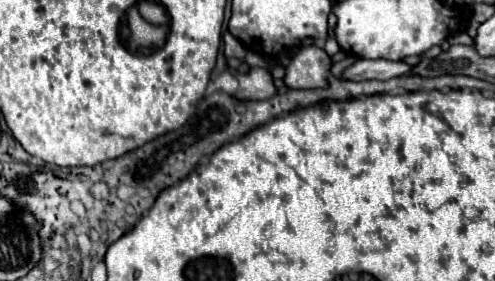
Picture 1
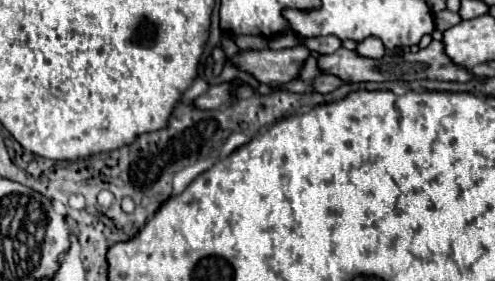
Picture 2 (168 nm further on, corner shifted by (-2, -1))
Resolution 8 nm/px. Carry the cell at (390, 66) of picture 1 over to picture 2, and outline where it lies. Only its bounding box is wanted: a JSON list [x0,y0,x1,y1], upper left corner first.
[312,74,344,94]

